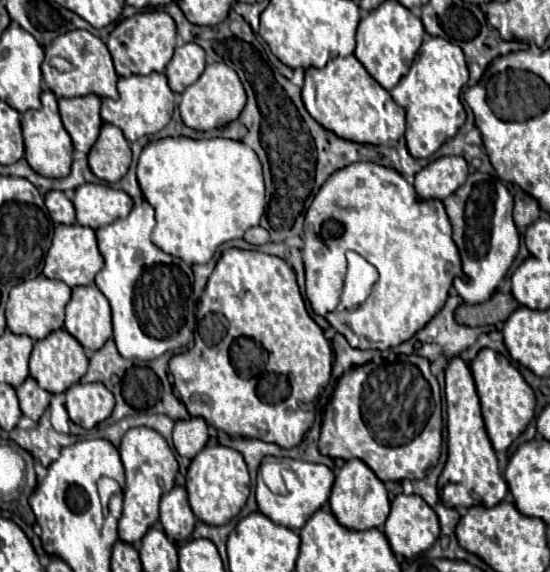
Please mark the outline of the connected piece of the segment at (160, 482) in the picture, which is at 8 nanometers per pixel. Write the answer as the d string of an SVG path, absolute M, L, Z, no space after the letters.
M138 426L130 428L120 444L120 458L126 470L126 490L124 490L124 510L118 522L118 534L128 544L138 544L146 530L158 520L158 502L174 486L174 476L178 472L178 462L170 450L164 436L156 430Z

